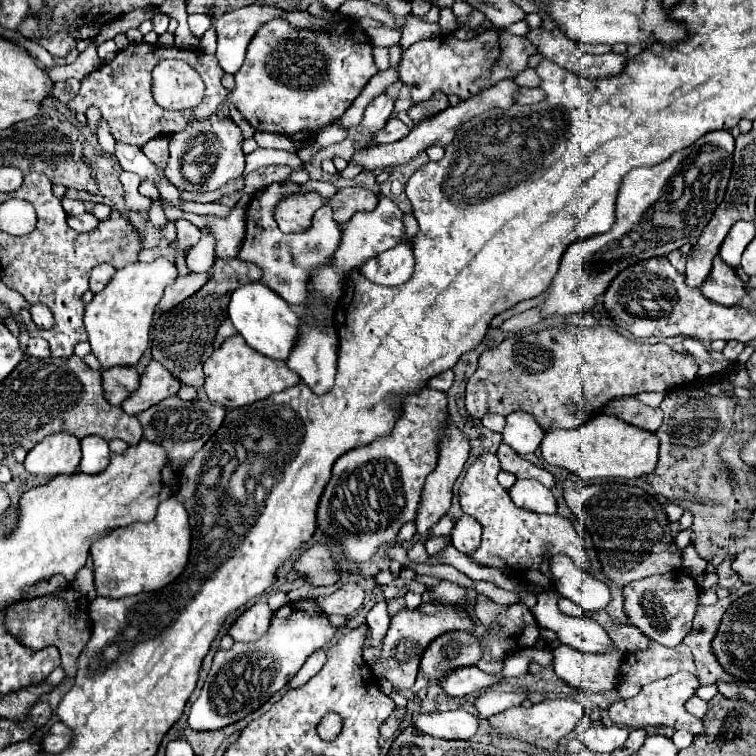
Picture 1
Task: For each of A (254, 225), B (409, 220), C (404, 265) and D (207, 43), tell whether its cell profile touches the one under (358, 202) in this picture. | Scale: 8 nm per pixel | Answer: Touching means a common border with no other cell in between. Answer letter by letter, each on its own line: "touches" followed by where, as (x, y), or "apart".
A: touches (333, 214)
B: apart
C: apart
D: apart

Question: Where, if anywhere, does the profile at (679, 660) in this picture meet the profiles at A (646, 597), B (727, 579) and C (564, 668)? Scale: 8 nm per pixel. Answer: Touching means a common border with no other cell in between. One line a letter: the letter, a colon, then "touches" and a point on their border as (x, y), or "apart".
A: touches (665, 645)
B: apart
C: touches (618, 671)

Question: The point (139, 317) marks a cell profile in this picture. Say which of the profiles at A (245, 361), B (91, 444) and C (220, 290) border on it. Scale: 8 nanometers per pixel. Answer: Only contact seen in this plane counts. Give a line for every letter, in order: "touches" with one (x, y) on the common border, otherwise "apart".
A: apart
B: apart
C: touches (151, 332)

